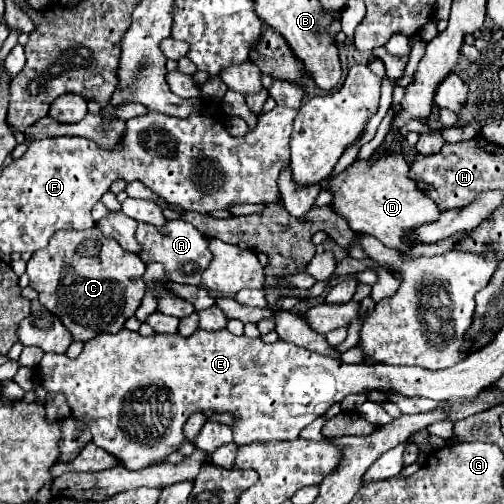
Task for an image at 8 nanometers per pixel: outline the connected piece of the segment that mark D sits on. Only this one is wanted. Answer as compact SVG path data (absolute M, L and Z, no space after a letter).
M385 151L379 159L361 159L349 165L335 177L327 179L327 191L333 193L331 207L337 215L345 217L349 227L359 235L377 237L387 247L409 251L411 245L403 245L399 237L415 225L431 223L439 217L437 205L419 193L415 181L409 179L409 165L399 151Z

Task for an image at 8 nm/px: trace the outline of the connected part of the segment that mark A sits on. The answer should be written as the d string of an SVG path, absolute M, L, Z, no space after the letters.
M181 219L167 221L167 225L163 225L163 227L139 223L137 241L143 245L143 253L147 253L147 257L165 265L167 273L171 273L171 281L175 281L175 283L201 285L201 275L213 259L213 253L209 251L209 241L191 223L185 223Z

